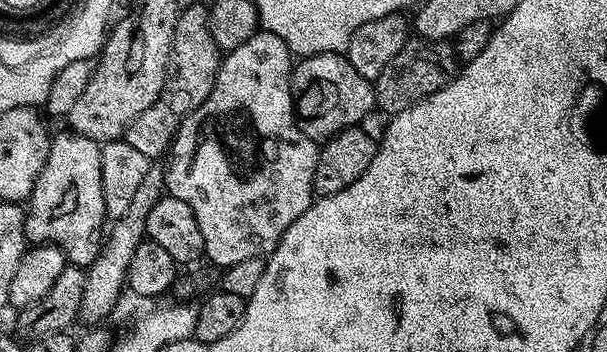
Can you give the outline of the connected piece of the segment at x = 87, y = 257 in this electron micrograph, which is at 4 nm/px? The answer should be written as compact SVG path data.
M66 133L52 137L45 168L41 168L41 176L26 203L27 240L61 248L70 265L89 268L104 245L105 223L109 218L102 194L101 146L91 138Z

